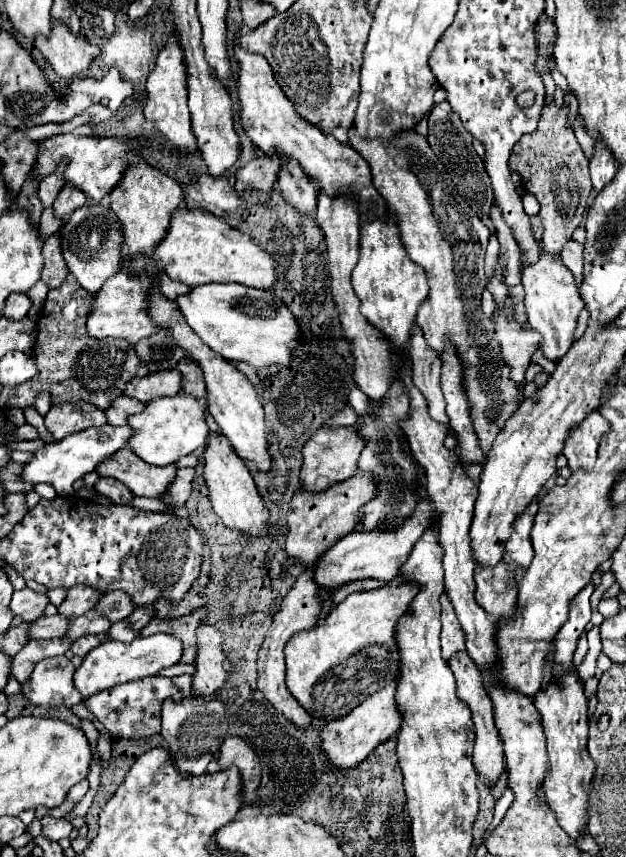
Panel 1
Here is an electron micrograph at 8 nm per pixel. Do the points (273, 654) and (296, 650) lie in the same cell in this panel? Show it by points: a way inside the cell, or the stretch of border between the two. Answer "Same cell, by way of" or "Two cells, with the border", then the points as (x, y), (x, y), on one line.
Two cells, with the border (313, 724), (311, 715), (299, 704), (299, 701), (287, 688), (284, 651), (292, 635), (313, 630), (314, 627), (317, 627), (318, 621)

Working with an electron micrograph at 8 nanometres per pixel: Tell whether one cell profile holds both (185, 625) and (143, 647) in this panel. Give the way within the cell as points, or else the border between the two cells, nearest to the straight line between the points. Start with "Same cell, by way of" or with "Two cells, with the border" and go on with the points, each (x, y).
Two cells, with the border (138, 634), (139, 636), (147, 637), (153, 634), (165, 633), (182, 640), (184, 650), (180, 663)

